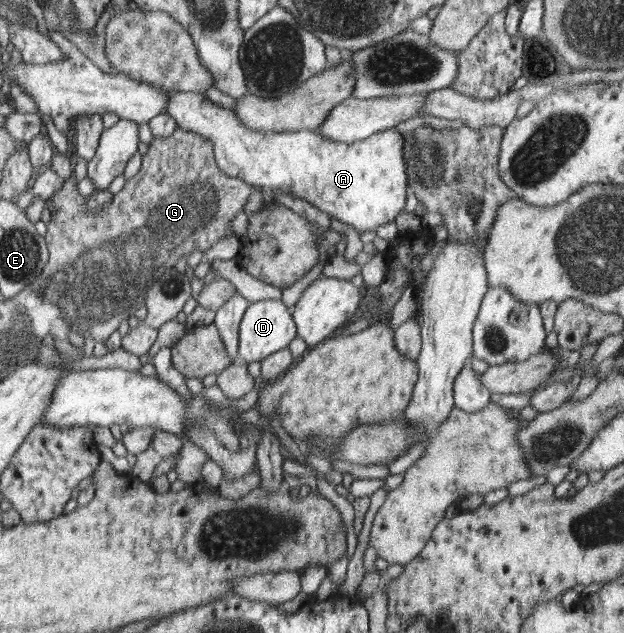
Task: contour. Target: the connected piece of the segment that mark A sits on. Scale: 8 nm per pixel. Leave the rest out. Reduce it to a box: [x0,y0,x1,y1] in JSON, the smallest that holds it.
[167,92,408,233]

